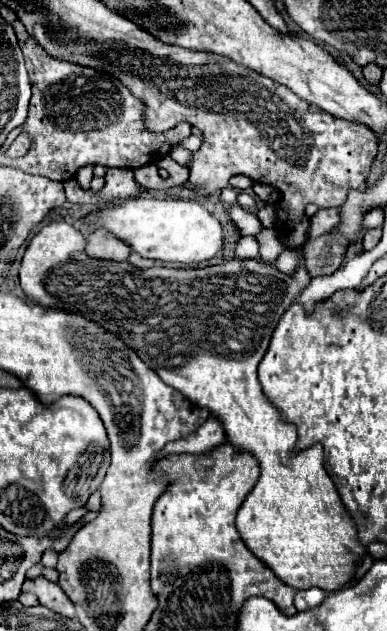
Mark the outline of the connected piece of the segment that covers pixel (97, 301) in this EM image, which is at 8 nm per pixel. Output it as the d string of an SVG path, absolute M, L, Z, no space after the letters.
M50 222L30 240L20 262L20 286L24 294L42 308L56 308L80 314L100 324L106 332L118 336L148 364L166 384L180 390L190 402L210 410L228 438L228 444L250 452L260 464L260 478L236 516L236 530L248 546L284 584L302 588L324 588L328 592L344 586L354 574L354 562L362 560L366 548L358 542L354 522L342 508L342 500L324 470L324 452L320 444L298 450L298 434L292 422L280 418L278 408L264 396L256 368L268 348L270 336L298 294L310 284L304 266L304 248L294 248L300 262L294 274L280 272L264 260L230 260L218 266L178 270L178 268L136 268L130 262L90 258L86 254L86 236L68 222Z

